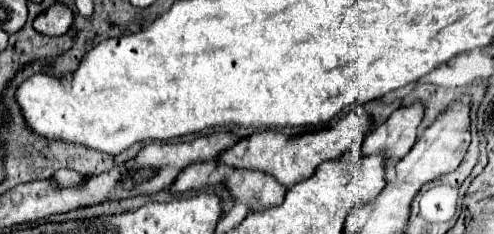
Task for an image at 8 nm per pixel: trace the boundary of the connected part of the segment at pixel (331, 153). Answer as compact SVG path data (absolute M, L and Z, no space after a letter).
M354 109L348 115L344 115L336 125L316 131L316 133L306 133L306 135L298 135L298 137L286 137L280 131L254 133L246 139L240 139L232 149L224 151L218 157L218 161L224 161L230 167L246 167L246 169L258 169L258 171L270 173L284 187L292 187L292 185L308 179L320 163L338 159L348 149L360 147L370 131L372 131L372 117L362 109Z

